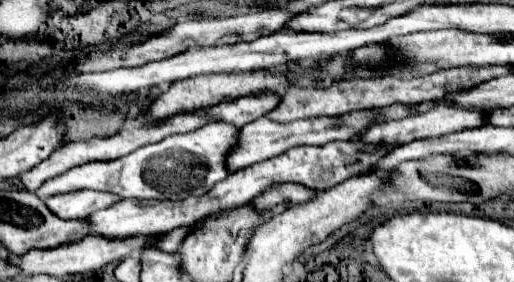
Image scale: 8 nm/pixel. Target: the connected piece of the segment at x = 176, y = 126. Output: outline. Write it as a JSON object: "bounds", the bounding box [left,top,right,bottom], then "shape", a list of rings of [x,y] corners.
{"bounds":[18,114,208,192],"shape":[[[176,114],[176,116],[170,116],[164,124],[158,124],[158,126],[128,126],[128,128],[122,128],[120,132],[116,132],[114,136],[108,136],[108,138],[90,138],[90,140],[78,140],[78,142],[66,142],[64,146],[60,146],[56,152],[50,154],[50,158],[46,158],[44,162],[36,164],[34,168],[30,168],[28,172],[22,172],[18,178],[22,182],[22,186],[28,190],[28,192],[36,192],[40,188],[40,184],[44,184],[46,180],[50,178],[56,178],[64,172],[68,172],[70,168],[74,166],[82,166],[82,164],[88,164],[88,162],[108,162],[108,160],[118,160],[130,152],[134,152],[136,148],[142,148],[142,146],[148,146],[148,144],[154,144],[154,142],[160,142],[172,134],[184,134],[184,132],[192,132],[192,130],[198,130],[202,126],[208,124],[208,118],[206,116],[198,116],[198,114]]]}

